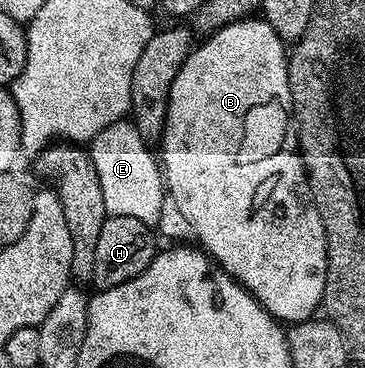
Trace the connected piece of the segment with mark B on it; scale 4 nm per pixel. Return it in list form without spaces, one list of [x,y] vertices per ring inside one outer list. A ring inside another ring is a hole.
[[[261,17],[237,19],[203,39],[176,73],[166,99],[160,168],[169,202],[174,202],[183,221],[198,234],[201,250],[242,284],[269,315],[286,325],[302,323],[315,318],[322,306],[326,234],[310,198],[298,140],[292,134],[287,48],[282,48],[282,38]]]

